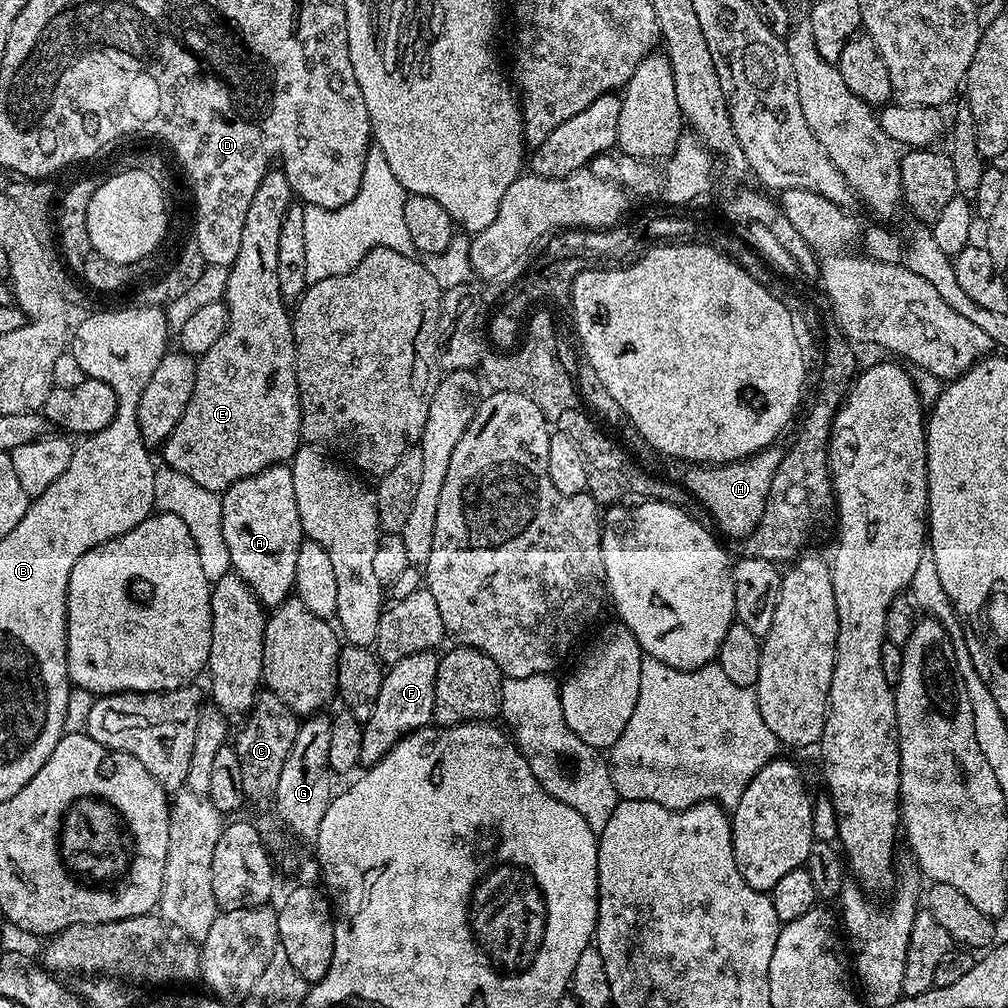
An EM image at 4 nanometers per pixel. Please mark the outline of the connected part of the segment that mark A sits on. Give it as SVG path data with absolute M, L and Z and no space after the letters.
M275 464L250 478L242 478L231 484L220 496L222 506L222 534L230 549L232 571L241 576L252 593L260 599L265 609L271 610L283 604L293 595L298 570L298 550L306 539L302 518L298 518L298 502L294 498L294 478L288 464Z

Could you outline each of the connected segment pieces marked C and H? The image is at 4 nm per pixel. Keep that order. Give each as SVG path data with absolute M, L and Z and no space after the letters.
M261 691L252 704L252 709L243 717L244 725L240 733L235 733L234 747L238 754L238 766L242 769L242 790L249 801L271 801L278 790L278 781L282 775L282 766L286 763L286 754L294 746L294 738L300 729L300 720L296 713L282 702L282 698L273 692Z
M779 443L770 444L760 452L753 452L731 464L698 464L686 460L669 463L667 479L680 484L700 505L708 511L711 523L716 523L728 536L749 536L762 522L762 510L766 510L766 498L770 498L770 482L774 482L774 470L782 462L785 449Z

